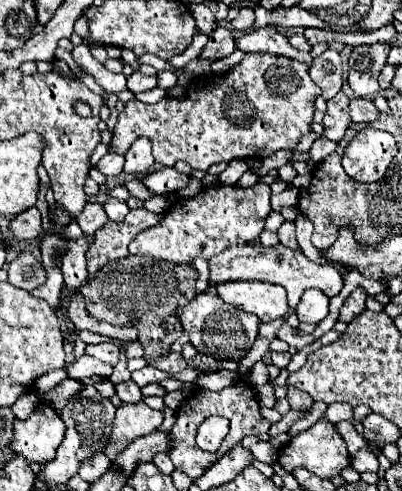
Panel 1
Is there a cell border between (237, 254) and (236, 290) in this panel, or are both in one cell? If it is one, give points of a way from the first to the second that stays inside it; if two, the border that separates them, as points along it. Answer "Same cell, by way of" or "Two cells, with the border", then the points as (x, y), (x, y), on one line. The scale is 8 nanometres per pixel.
Two cells, with the border (213, 288), (220, 283), (226, 283), (226, 281), (252, 280), (275, 283), (285, 289), (290, 307)

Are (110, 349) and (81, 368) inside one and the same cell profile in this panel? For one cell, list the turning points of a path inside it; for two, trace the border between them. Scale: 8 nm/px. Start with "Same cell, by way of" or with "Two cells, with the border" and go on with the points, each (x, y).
Two cells, with the border (85, 356), (95, 357), (96, 359), (100, 359), (100, 361), (105, 361), (106, 363), (109, 363), (113, 366)

